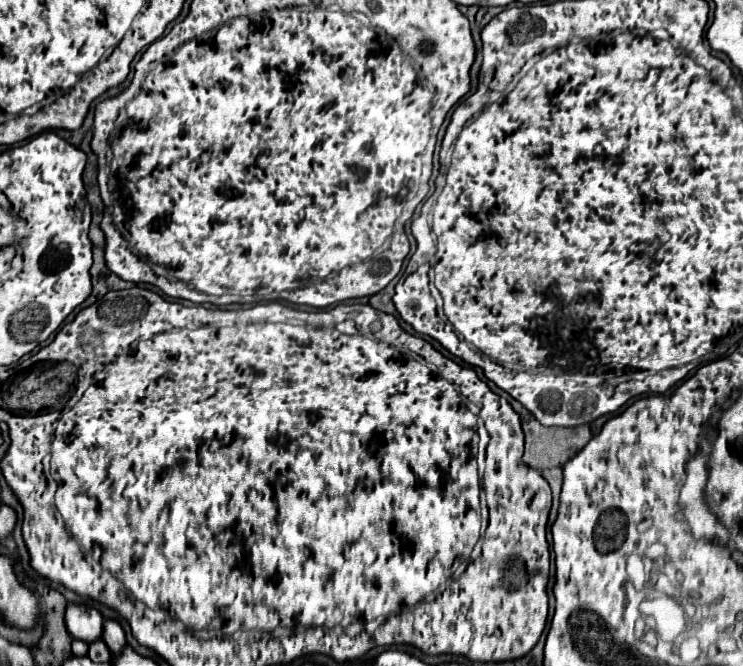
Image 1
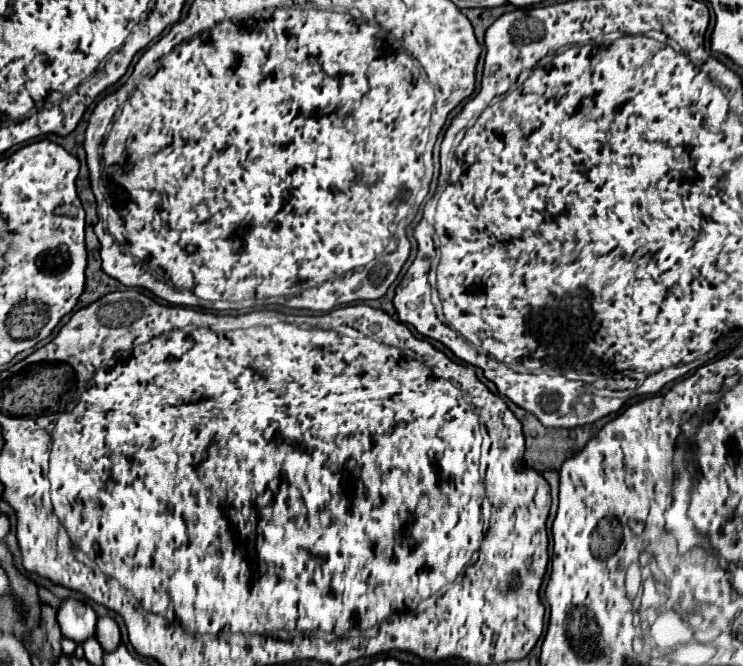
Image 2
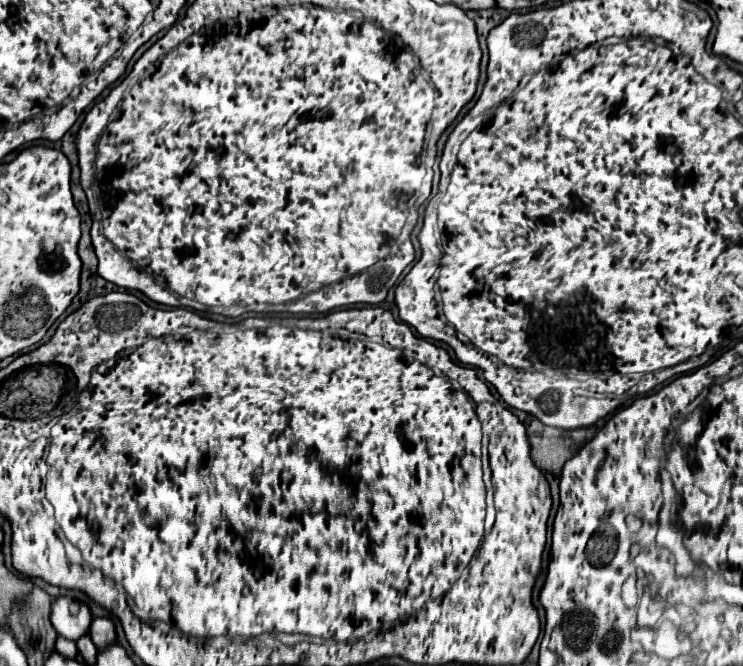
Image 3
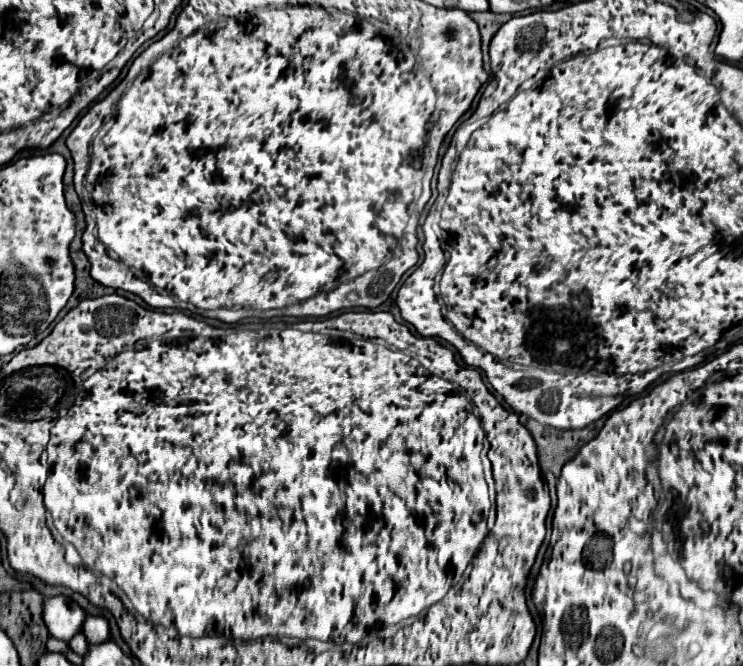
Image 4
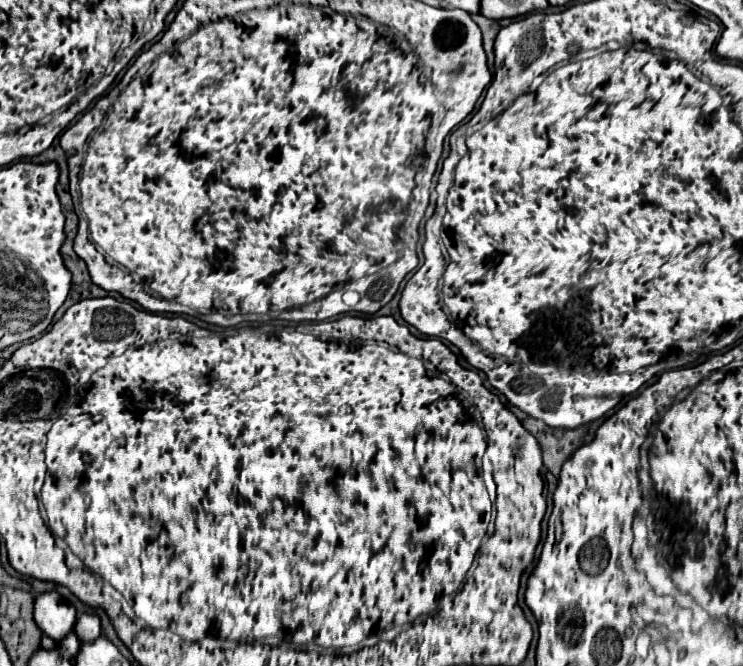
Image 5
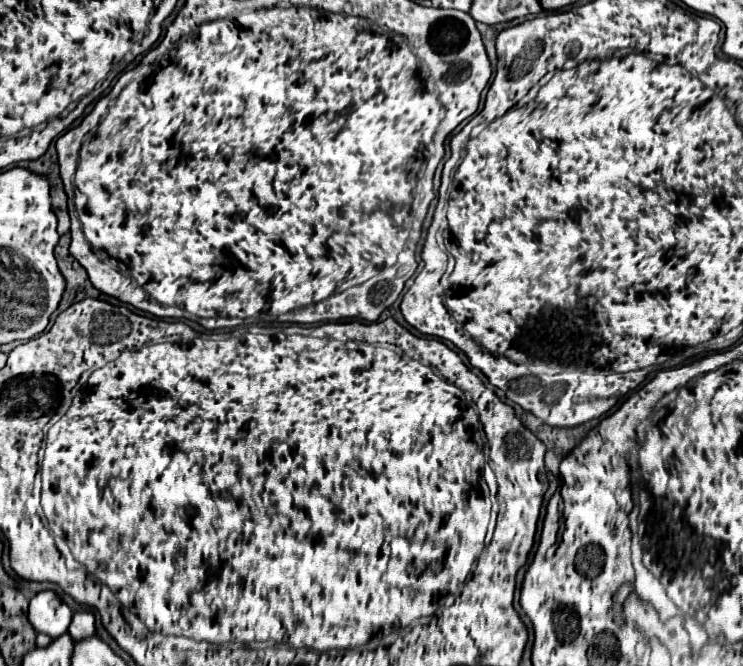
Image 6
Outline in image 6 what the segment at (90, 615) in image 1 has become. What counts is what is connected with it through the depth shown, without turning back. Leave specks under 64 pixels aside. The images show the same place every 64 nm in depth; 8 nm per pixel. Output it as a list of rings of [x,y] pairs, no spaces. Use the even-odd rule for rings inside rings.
[[[50,590],[32,596],[28,606],[28,620],[36,632],[48,634],[52,640],[66,634],[72,620],[72,610]]]

